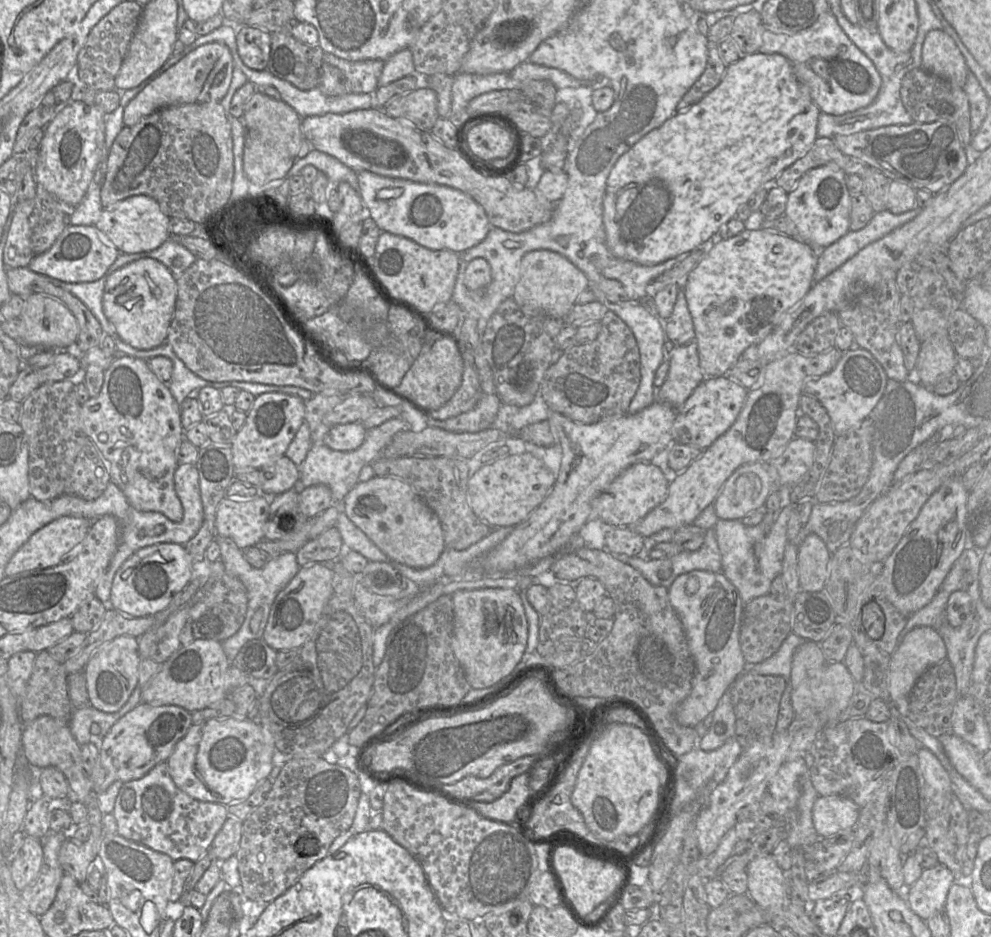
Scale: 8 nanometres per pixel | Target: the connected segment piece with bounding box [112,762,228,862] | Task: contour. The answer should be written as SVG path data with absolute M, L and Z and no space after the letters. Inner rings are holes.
M166 762L157 764L140 779L125 782L116 797L112 815L117 822L117 835L166 854L174 861L188 859L192 862L207 853L215 836L228 819L225 805L198 801L181 791L173 782Z

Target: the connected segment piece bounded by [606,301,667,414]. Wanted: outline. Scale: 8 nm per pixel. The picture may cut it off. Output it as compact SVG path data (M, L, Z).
M642 301L606 302L609 311L617 314L633 332L640 352L641 380L634 395L627 414L636 414L656 401L657 389L654 386L654 377L660 364L667 359L665 355L664 321L658 315L650 313L642 304Z

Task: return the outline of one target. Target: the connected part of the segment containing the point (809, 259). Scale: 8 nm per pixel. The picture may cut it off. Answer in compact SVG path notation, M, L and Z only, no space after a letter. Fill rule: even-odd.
M744 229L741 233L732 238L718 241L712 249L703 256L699 263L690 271L681 285L683 287L687 306L693 321L700 368L706 378L726 375L742 357L743 353L752 345L757 345L763 338L765 338L786 312L795 307L796 304L808 293L814 284L813 276L817 265L817 255L818 249L813 248L800 239L764 230Z

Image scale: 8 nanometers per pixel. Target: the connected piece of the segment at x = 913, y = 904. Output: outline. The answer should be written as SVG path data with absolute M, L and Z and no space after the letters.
M942 864L923 869L918 880L906 894L910 909L921 919L928 920L939 912L944 912L946 899L955 876Z

